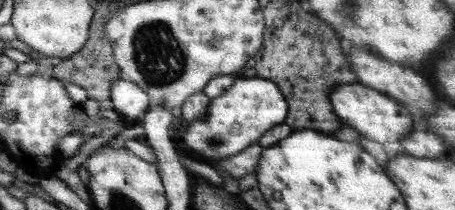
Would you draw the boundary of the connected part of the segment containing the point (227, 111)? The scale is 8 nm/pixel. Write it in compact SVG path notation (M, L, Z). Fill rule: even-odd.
M241 76L225 93L210 99L204 116L189 122L180 140L190 148L190 154L196 152L204 161L213 164L258 142L266 130L286 121L288 110L289 103L277 83L258 76Z

